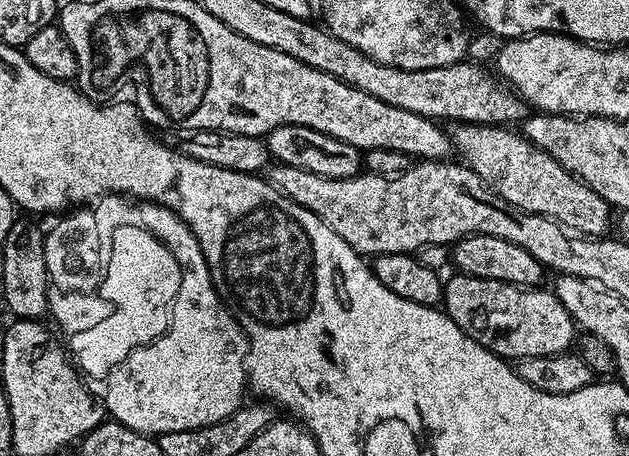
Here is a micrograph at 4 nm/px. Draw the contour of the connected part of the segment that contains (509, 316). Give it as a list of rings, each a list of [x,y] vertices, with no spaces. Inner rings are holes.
[[[453,274],[443,284],[443,311],[479,346],[510,362],[528,356],[559,356],[574,347],[579,329],[552,291],[522,288],[478,276]]]

